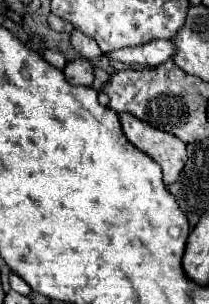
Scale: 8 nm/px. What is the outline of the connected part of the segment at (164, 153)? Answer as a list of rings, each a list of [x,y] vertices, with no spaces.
[[[119,114],[119,118],[123,122],[121,126],[127,140],[145,154],[149,154],[163,168],[163,182],[167,186],[173,184],[179,178],[187,160],[185,142],[181,142],[173,134],[167,134],[133,118],[131,114]]]

